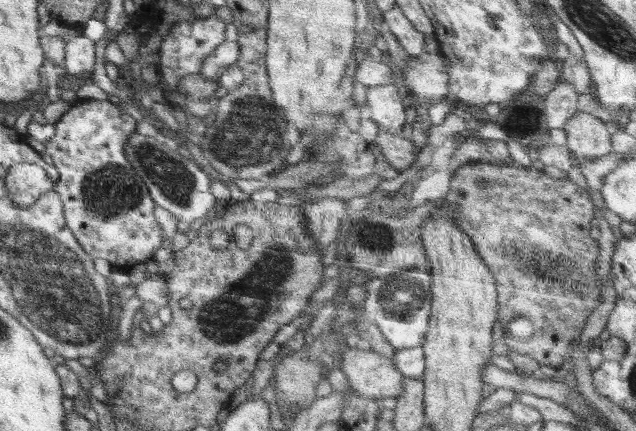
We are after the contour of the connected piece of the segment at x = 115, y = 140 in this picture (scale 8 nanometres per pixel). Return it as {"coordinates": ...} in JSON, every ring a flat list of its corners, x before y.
{"coordinates":[[109,100,80,101,65,112,55,124,55,135,40,147,43,155,58,170,59,179,52,187,63,202,63,216,67,228,90,256,106,259,115,270,133,267,141,261,153,259,153,253,163,245,164,231,155,219,153,201,147,186,140,182,133,166,125,156,125,143,137,129,137,120,119,105]]}

